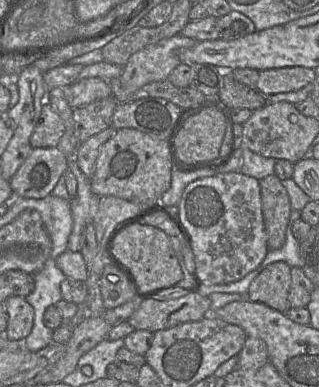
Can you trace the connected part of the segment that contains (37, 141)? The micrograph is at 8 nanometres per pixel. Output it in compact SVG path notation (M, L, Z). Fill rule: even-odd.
M44 103L41 114L30 137L32 148L57 147L65 133L65 126L60 116L50 104Z

